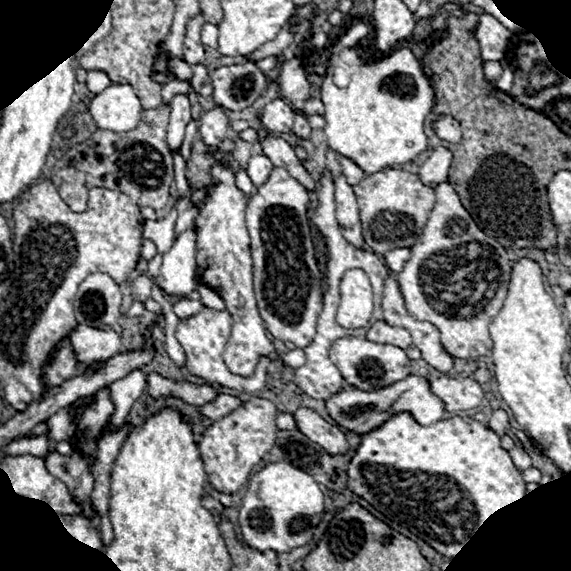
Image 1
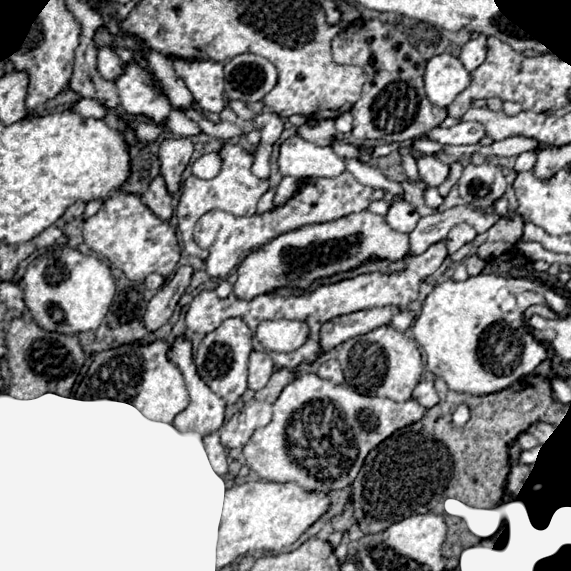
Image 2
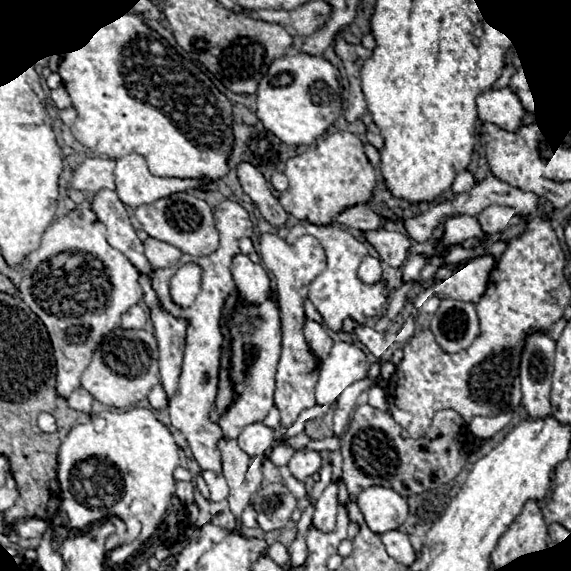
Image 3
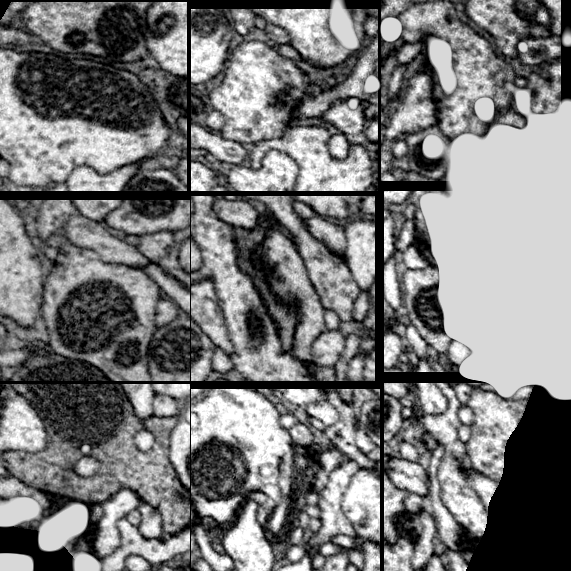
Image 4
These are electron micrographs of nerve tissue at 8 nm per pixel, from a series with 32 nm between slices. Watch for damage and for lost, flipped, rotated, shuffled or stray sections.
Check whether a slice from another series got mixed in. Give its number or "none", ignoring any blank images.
none

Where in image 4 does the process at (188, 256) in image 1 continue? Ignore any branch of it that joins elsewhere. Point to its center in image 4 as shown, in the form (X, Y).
(365, 251)

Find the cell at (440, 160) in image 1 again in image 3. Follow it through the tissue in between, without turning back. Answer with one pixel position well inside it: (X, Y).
(81, 400)

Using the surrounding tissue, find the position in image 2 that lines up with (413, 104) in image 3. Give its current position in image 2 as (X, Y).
(33, 183)

